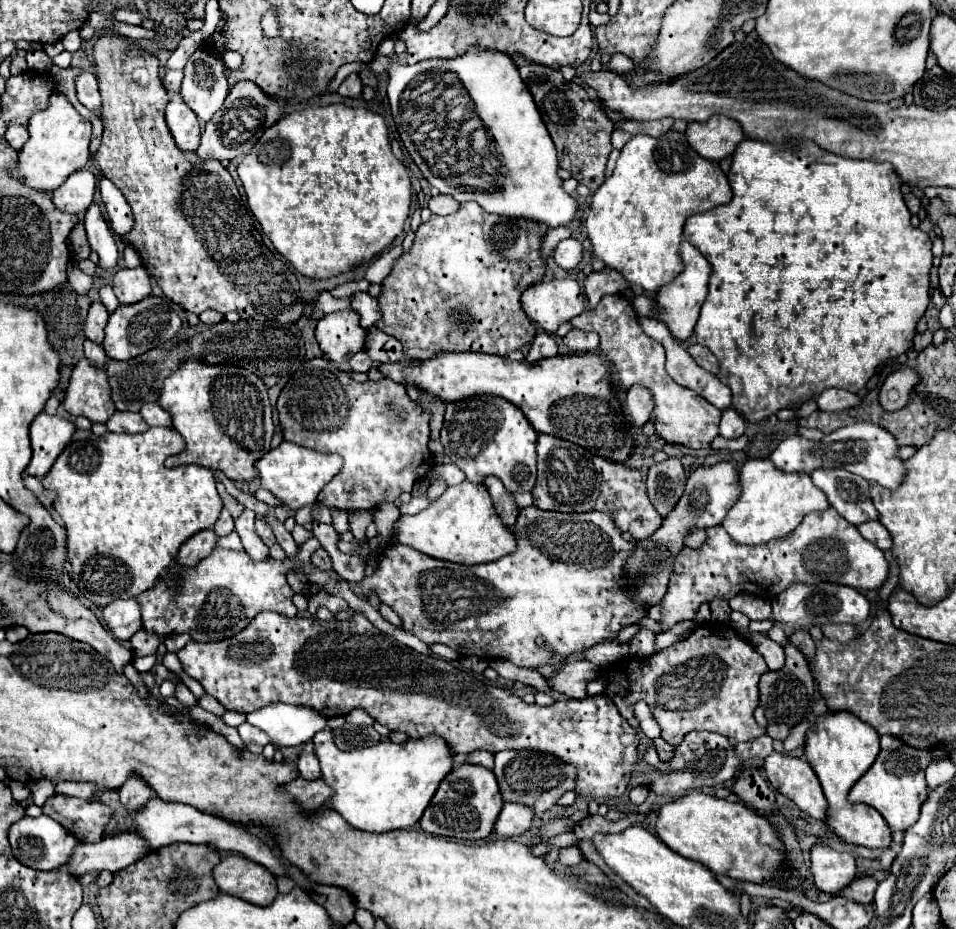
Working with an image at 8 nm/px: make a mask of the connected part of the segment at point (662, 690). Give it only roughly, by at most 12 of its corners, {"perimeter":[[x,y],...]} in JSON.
{"perimeter":[[706,624],[602,668],[620,714],[644,700],[674,746],[692,730],[748,742],[768,666]]}

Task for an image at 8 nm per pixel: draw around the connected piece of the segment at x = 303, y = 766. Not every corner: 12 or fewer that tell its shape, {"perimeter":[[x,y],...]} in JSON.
{"perimeter":[[312,742],[304,744],[298,758],[300,776],[320,778],[320,764],[312,752]]}

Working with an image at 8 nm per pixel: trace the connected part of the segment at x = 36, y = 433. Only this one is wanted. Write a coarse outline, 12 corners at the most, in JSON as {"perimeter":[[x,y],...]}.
{"perimeter":[[40,412],[30,426],[34,454],[24,474],[42,478],[76,428]]}

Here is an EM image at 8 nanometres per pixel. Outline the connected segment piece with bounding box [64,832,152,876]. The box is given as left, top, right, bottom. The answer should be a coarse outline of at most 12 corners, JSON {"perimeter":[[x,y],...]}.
{"perimeter":[[134,832],[78,844],[64,868],[118,872],[152,848]]}

